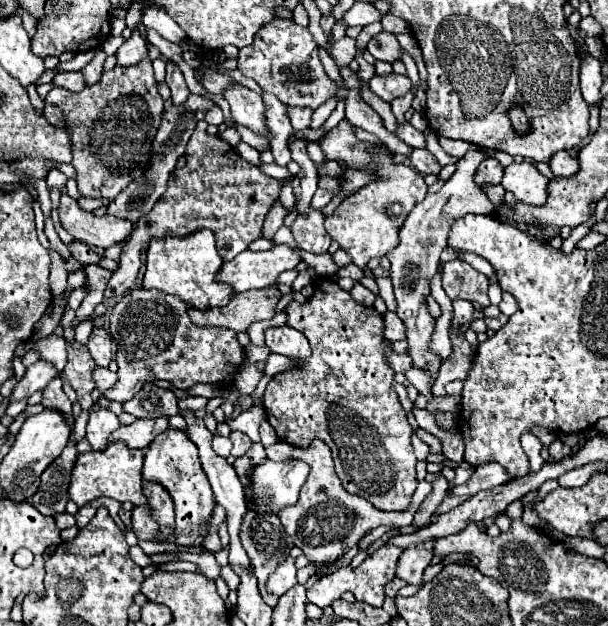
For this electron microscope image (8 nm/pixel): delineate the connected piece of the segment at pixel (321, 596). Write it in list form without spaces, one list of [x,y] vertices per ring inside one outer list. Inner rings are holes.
[[[382,545],[378,551],[374,551],[360,567],[342,567],[334,573],[320,578],[308,591],[308,602],[318,605],[320,608],[328,607],[333,601],[340,599],[344,591],[350,591],[356,595],[358,601],[364,601],[374,607],[382,607],[384,603],[384,585],[396,577],[396,563],[402,549],[396,545]]]

